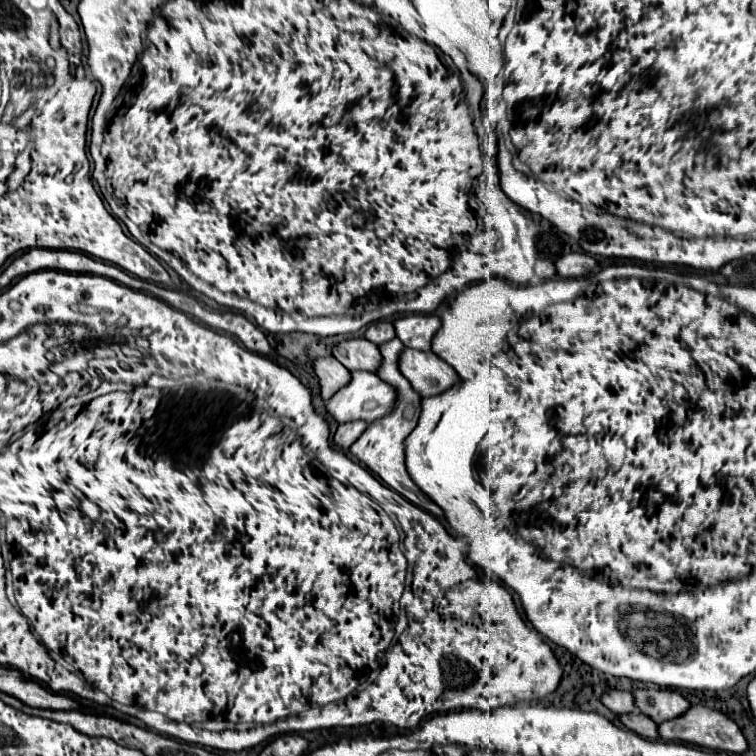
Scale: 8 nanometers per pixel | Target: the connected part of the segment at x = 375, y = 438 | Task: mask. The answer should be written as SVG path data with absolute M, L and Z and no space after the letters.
M395 337L395 339L391 339L389 343L383 343L379 349L381 349L381 355L383 355L383 363L381 363L381 367L377 369L377 375L379 375L385 383L389 383L389 385L393 385L393 387L397 389L399 399L397 399L395 409L393 409L387 417L373 421L373 423L369 425L369 429L351 445L349 451L351 451L361 463L365 463L367 469L371 469L377 477L381 477L391 489L395 489L399 495L403 495L405 499L409 499L413 505L417 505L417 507L429 511L429 513L435 515L437 519L445 519L443 509L441 509L437 503L433 503L433 499L431 499L429 495L425 495L425 493L417 487L417 483L411 479L409 471L407 471L407 465L405 465L405 445L403 445L403 441L405 441L407 435L415 429L417 419L419 419L419 413L421 413L421 397L419 397L419 393L409 385L409 381L401 375L399 365L397 365L397 363L399 363L399 357L401 357L401 351L405 349L405 345L401 345L401 339Z

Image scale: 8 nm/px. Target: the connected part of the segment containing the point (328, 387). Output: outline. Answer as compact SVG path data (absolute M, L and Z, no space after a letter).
M323 357L315 361L315 373L321 383L321 397L329 401L341 387L351 381L349 369L345 369L335 357Z

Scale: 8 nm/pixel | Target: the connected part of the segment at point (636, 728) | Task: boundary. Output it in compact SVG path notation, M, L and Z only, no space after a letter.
M631 713L631 715L621 715L619 719L633 733L637 733L637 735L641 735L645 739L659 739L657 723L653 723L653 719L649 719L647 715L643 715L643 713Z

